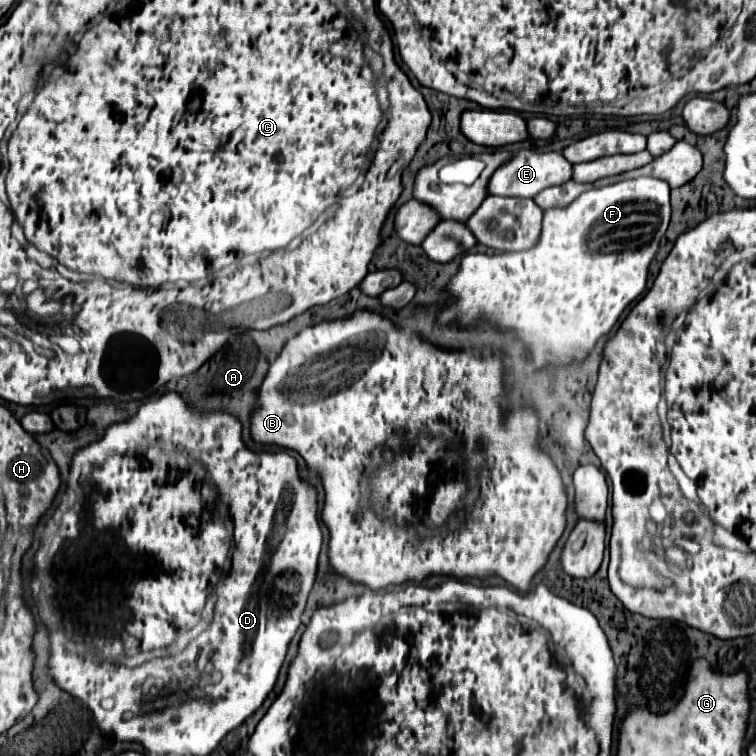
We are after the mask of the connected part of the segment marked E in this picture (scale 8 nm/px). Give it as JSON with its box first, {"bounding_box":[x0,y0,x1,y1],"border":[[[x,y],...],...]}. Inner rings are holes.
{"bounding_box":[489,150,573,198],"border":[[[519,150],[509,162],[505,162],[491,178],[489,192],[497,196],[519,196],[519,198],[535,198],[541,190],[551,186],[561,186],[573,178],[573,164],[559,152],[537,154],[531,150]]]}

